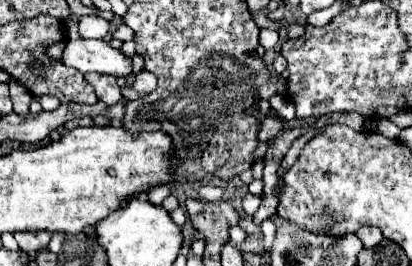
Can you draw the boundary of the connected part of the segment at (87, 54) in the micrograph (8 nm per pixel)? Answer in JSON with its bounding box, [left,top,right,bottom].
[62,17,132,77]

